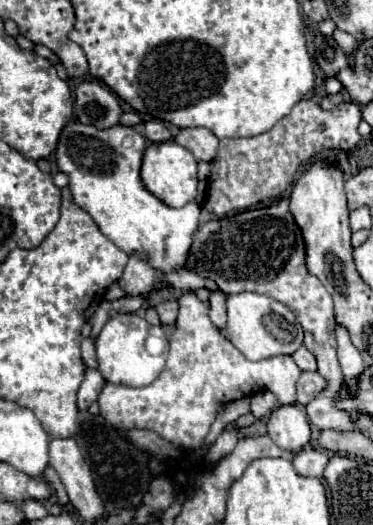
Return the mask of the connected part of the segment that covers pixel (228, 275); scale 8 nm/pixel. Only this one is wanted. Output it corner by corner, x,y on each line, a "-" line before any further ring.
288,199
276,201
268,207
238,213
232,219
224,217
200,225
194,233
194,243
190,247
186,267
188,271
200,277
216,281
218,289
226,295
254,291
284,303
302,325
304,345
316,357
318,373
324,375
328,381
328,389
306,405
310,423
316,425
318,429
338,429
338,431
354,429
354,423
350,421
350,413
338,411
332,405
332,399
338,395
344,381
336,357
336,337
334,337
336,319
334,319
332,297
318,281
318,277
306,271
304,239
288,209

